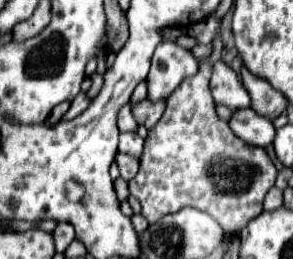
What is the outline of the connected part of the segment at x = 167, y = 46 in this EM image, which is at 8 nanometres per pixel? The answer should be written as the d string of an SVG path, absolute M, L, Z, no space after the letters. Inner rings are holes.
M163 41L153 53L151 71L147 75L147 99L167 99L185 77L197 73L197 65L199 61L189 49L179 47L175 41Z

